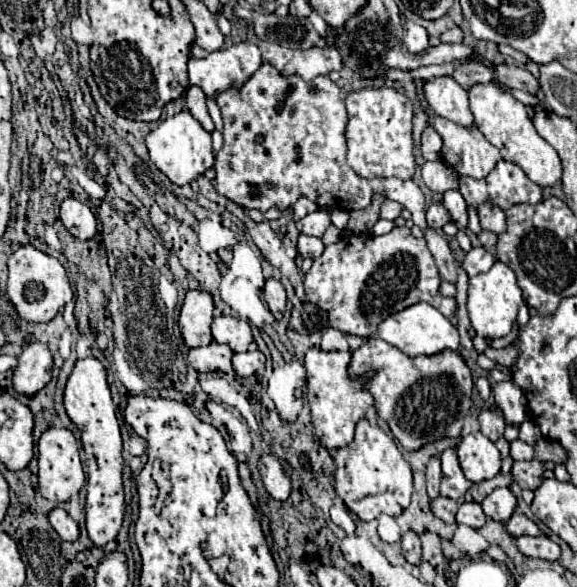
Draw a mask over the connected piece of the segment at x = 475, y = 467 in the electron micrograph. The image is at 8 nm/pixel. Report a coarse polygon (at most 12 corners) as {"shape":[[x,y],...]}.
{"shape":[[480,431],[464,435],[456,455],[472,483],[500,473],[500,453]]}

